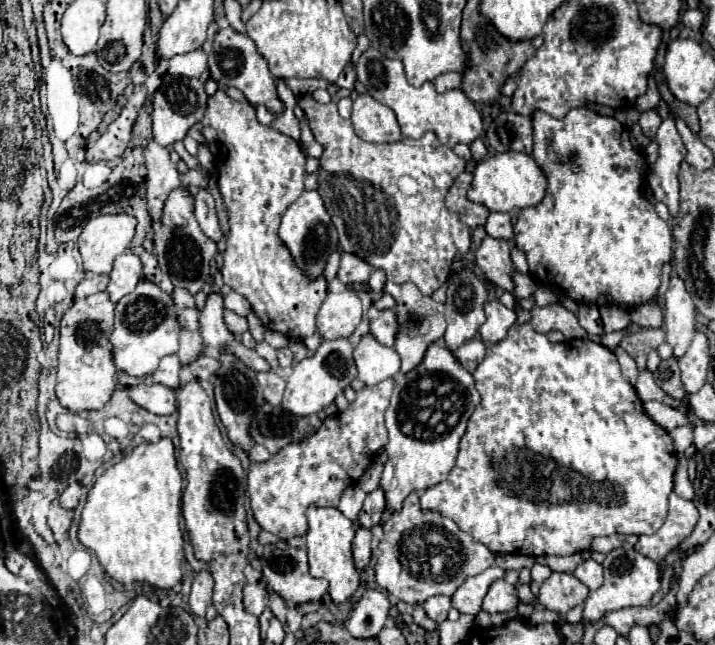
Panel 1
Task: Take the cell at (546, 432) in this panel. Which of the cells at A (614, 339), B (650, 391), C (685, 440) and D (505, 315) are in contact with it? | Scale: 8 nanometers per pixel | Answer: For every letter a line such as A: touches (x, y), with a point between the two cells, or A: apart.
A: touches (606, 347)
B: touches (638, 395)
C: touches (672, 442)
D: touches (503, 338)

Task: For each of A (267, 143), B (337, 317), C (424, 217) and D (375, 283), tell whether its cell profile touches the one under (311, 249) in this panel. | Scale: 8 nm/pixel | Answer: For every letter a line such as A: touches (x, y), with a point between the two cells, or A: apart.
A: touches (287, 246)
B: apart
C: touches (329, 217)
D: apart

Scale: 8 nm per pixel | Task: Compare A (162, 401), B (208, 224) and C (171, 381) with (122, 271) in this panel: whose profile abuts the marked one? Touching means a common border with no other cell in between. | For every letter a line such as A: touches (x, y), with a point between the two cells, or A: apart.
A: apart
B: apart
C: apart

